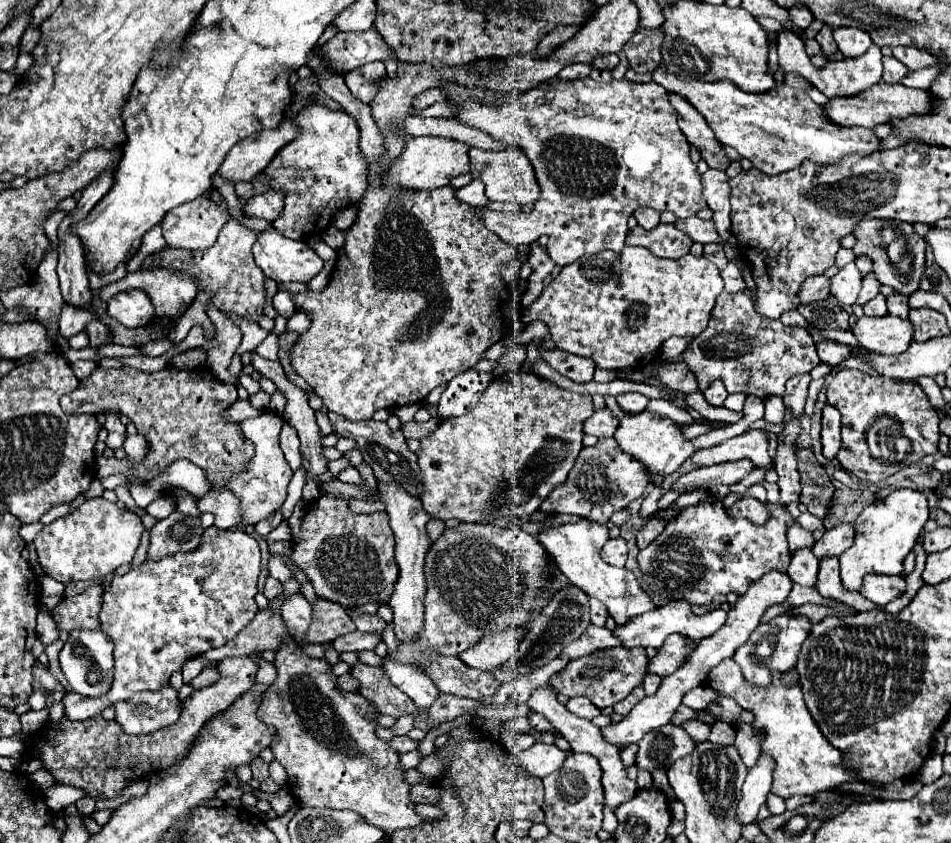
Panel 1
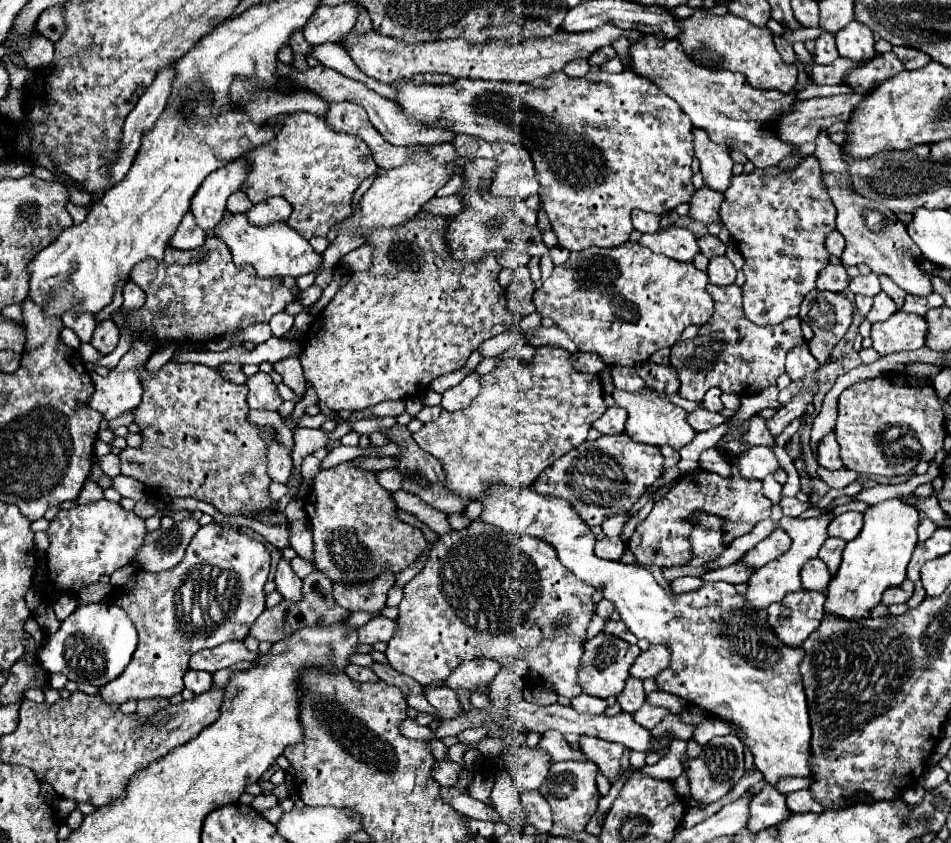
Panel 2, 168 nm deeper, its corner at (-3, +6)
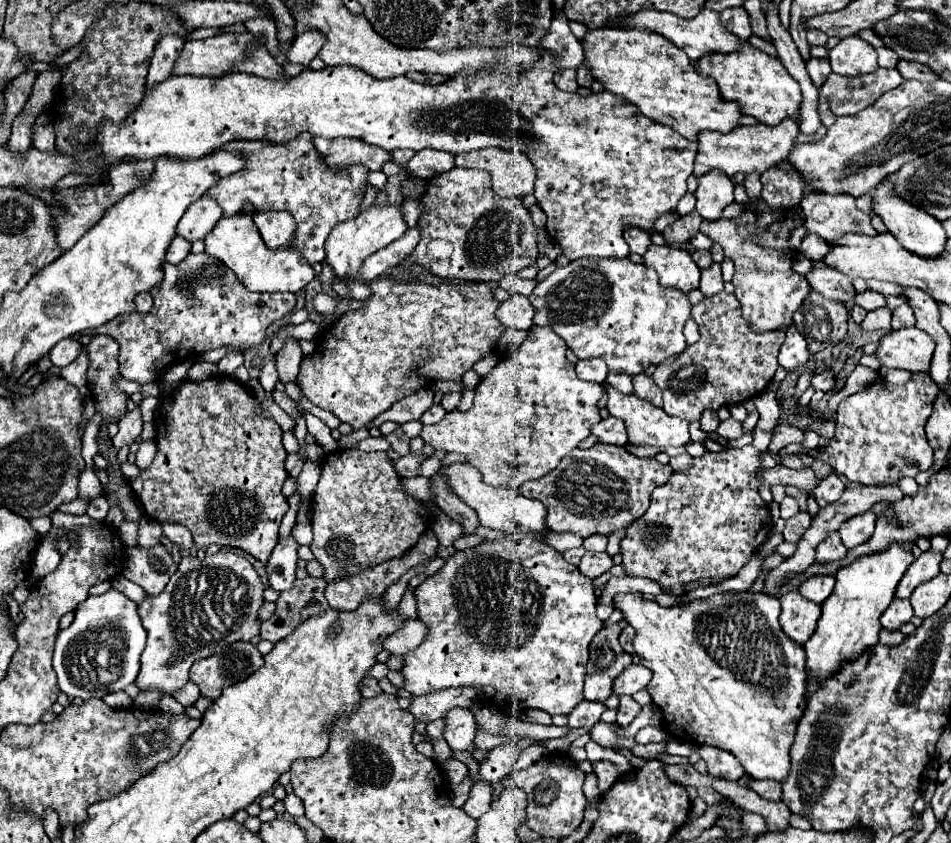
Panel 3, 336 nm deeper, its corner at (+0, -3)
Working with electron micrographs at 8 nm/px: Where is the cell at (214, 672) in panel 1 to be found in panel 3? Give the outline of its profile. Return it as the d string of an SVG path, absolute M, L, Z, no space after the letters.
M191 680L185 684L185 688L181 688L181 692L177 692L177 696L175 696L175 700L177 702L181 702L183 706L193 706L195 702L197 702L197 698L199 698L199 686L197 684L193 684Z

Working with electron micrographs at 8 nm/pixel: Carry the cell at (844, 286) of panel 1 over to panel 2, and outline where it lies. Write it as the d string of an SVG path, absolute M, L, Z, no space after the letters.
M870 273L866 277L858 275L854 279L850 279L850 285L848 289L856 295L868 295L868 297L876 297L880 293L880 281L878 281L878 275Z

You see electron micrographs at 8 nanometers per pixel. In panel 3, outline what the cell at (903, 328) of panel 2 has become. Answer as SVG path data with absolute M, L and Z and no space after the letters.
M919 328L891 330L879 340L875 358L885 368L901 368L909 372L927 372L935 344L927 332Z

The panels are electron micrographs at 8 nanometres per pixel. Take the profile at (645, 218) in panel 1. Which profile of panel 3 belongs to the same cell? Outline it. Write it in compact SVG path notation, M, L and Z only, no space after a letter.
M637 226L627 228L623 238L627 240L631 252L635 252L639 256L643 256L647 252L647 248L651 246L651 234L647 230L643 230L643 228L637 228Z

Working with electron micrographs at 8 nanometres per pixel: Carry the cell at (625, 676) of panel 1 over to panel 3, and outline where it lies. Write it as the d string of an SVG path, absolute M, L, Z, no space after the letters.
M617 624L601 628L591 646L585 676L585 700L605 702L613 694L613 680L631 664L631 654L627 654L619 644L621 628Z

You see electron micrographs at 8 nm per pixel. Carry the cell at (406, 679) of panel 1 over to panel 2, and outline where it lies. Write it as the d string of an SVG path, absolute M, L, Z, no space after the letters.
M428 687L424 691L424 695L442 719L454 719L454 717L464 713L464 709L458 701L458 693L448 689L448 687Z

